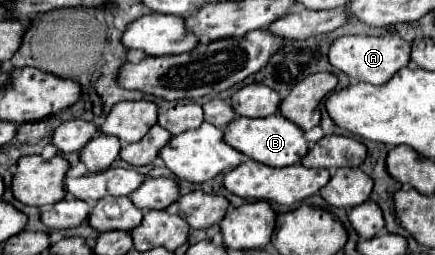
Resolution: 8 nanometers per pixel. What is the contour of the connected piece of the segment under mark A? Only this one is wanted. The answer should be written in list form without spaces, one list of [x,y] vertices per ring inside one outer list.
[[[341,36],[331,44],[327,54],[331,66],[345,72],[349,80],[355,82],[369,82],[369,84],[383,84],[387,82],[399,68],[409,64],[411,44],[401,40],[399,36]]]

